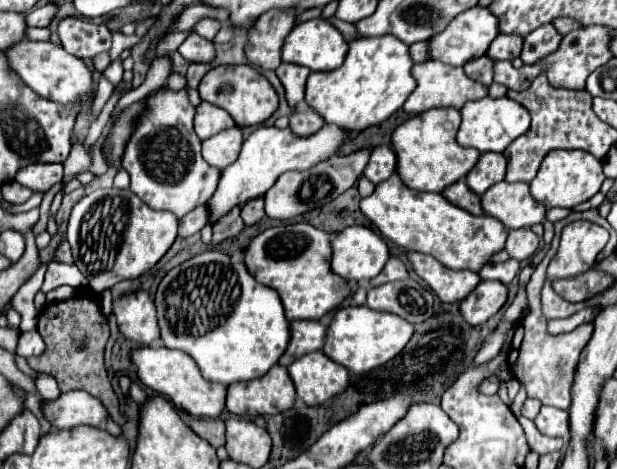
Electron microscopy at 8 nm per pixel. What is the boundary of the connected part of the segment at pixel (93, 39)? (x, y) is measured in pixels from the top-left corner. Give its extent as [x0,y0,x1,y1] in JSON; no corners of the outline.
[58,18,112,58]

